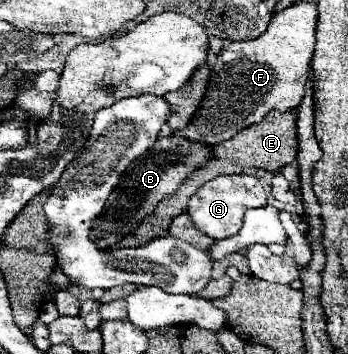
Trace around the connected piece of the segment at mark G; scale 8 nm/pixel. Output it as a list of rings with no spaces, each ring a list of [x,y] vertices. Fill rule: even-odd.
[[[220,175],[208,183],[204,183],[188,201],[188,215],[202,233],[212,239],[226,239],[240,231],[242,217],[250,207],[266,207],[268,197],[258,177],[254,175]]]

